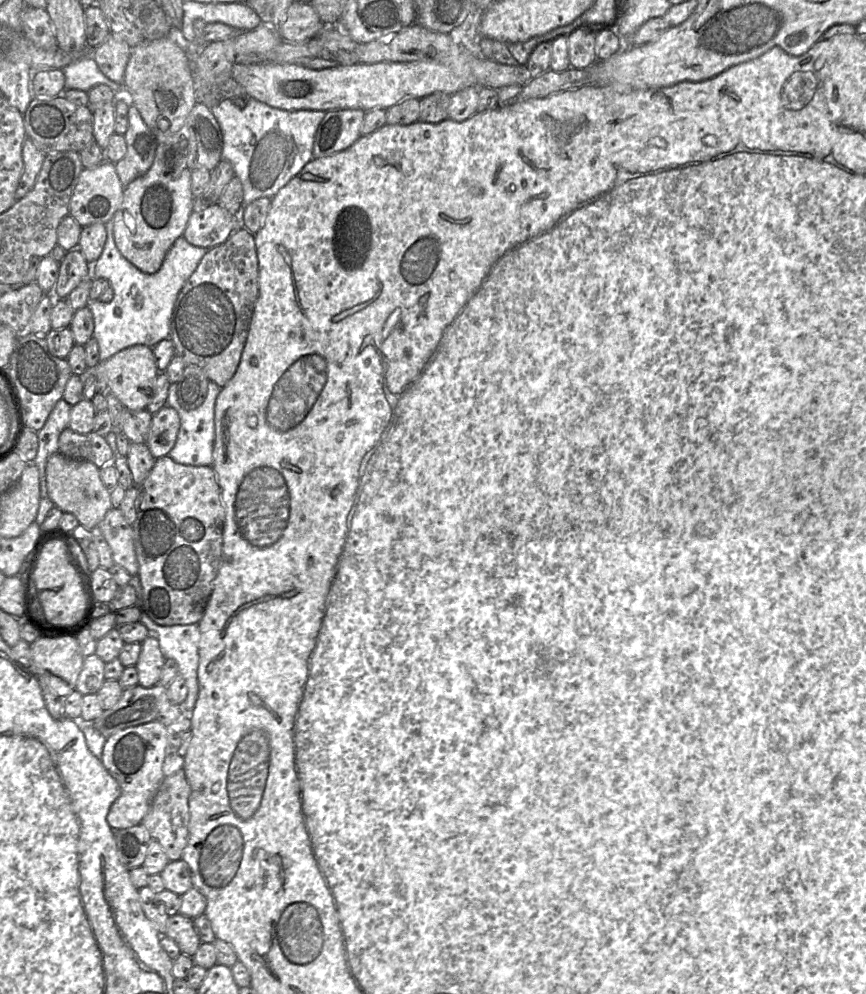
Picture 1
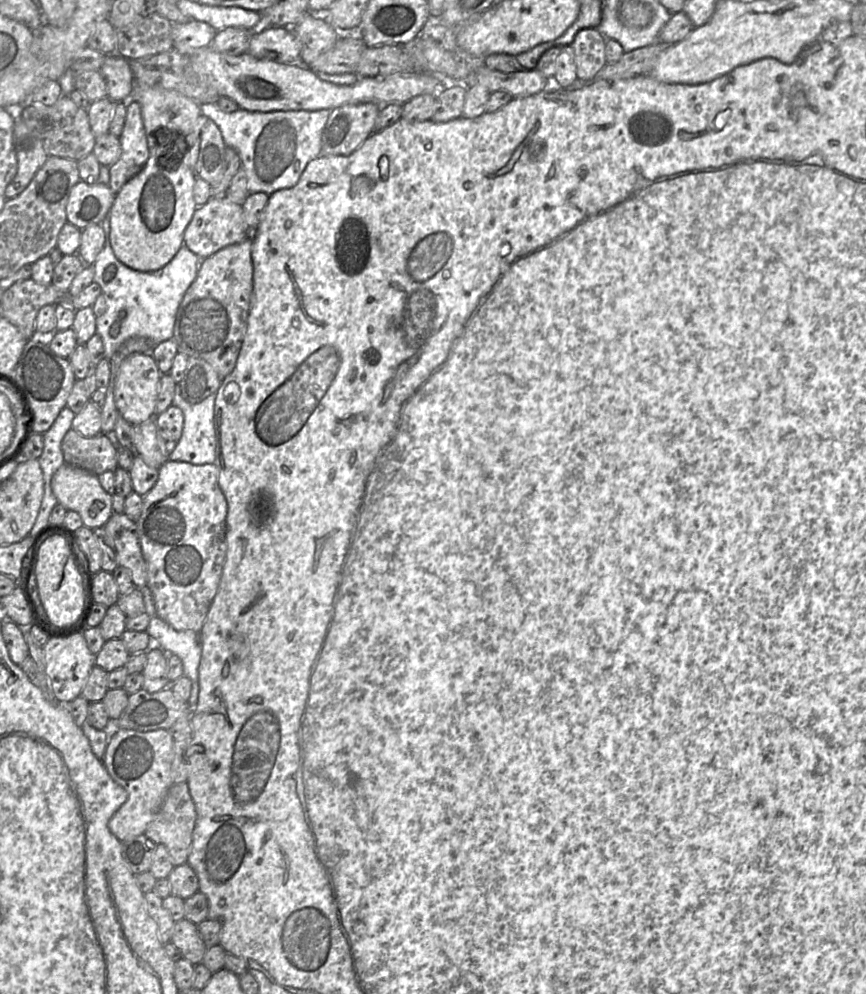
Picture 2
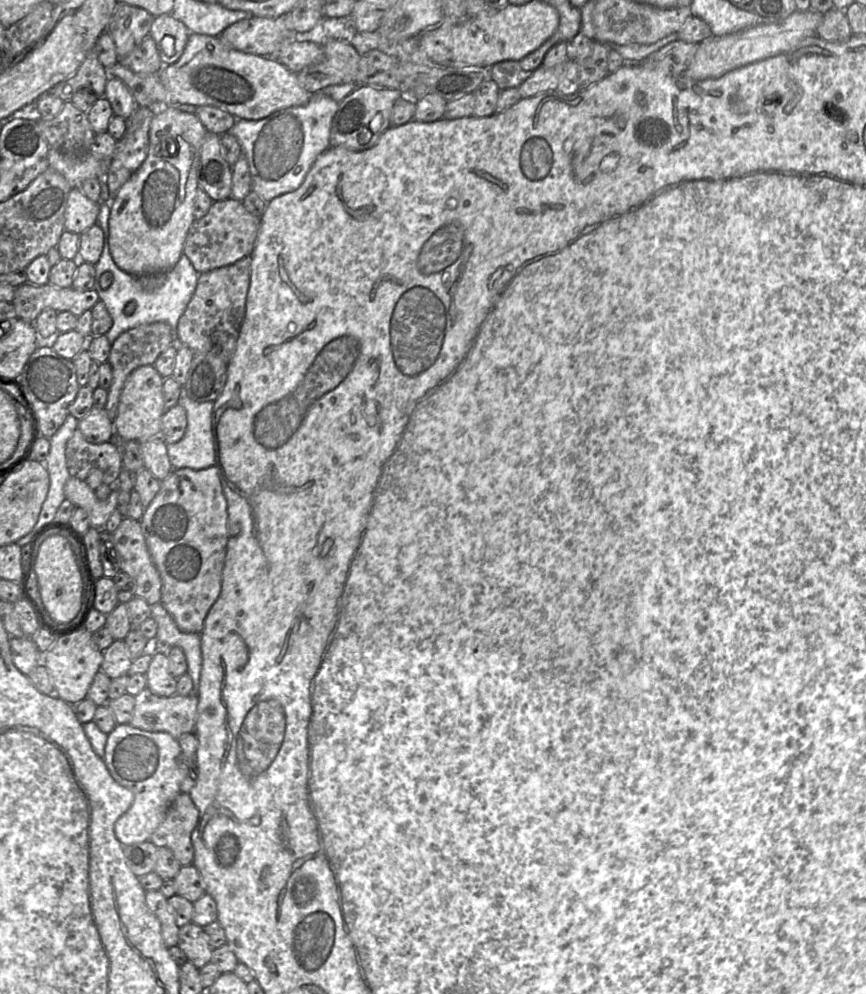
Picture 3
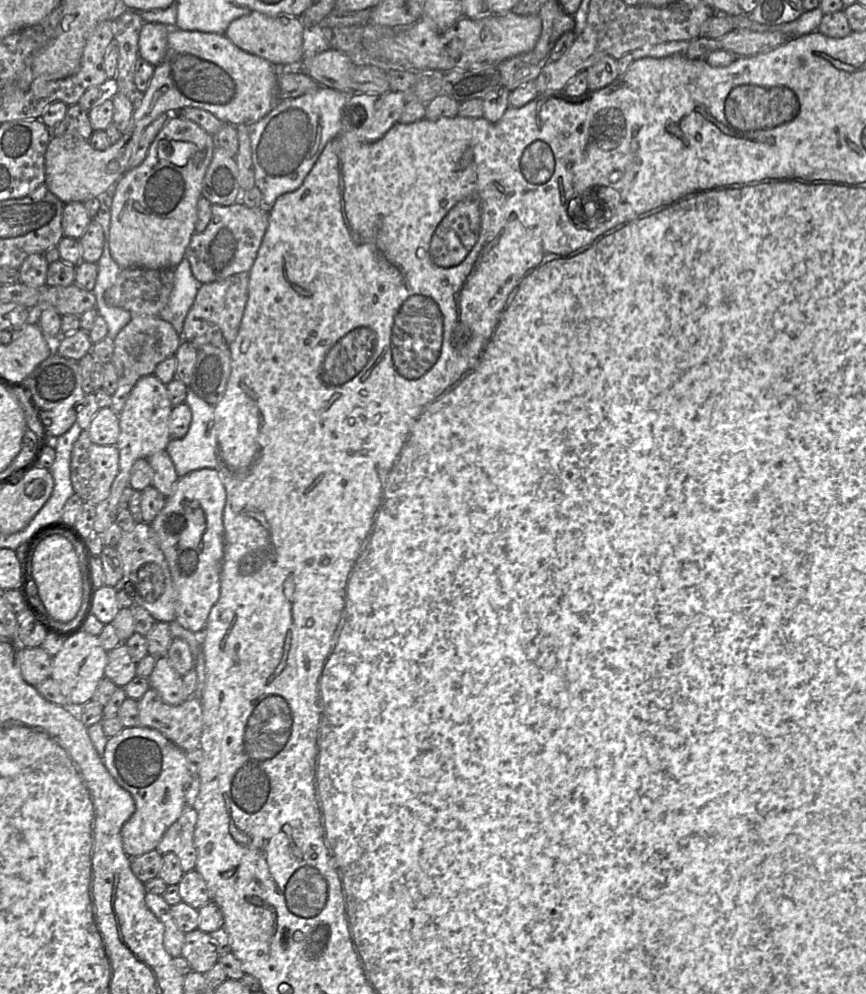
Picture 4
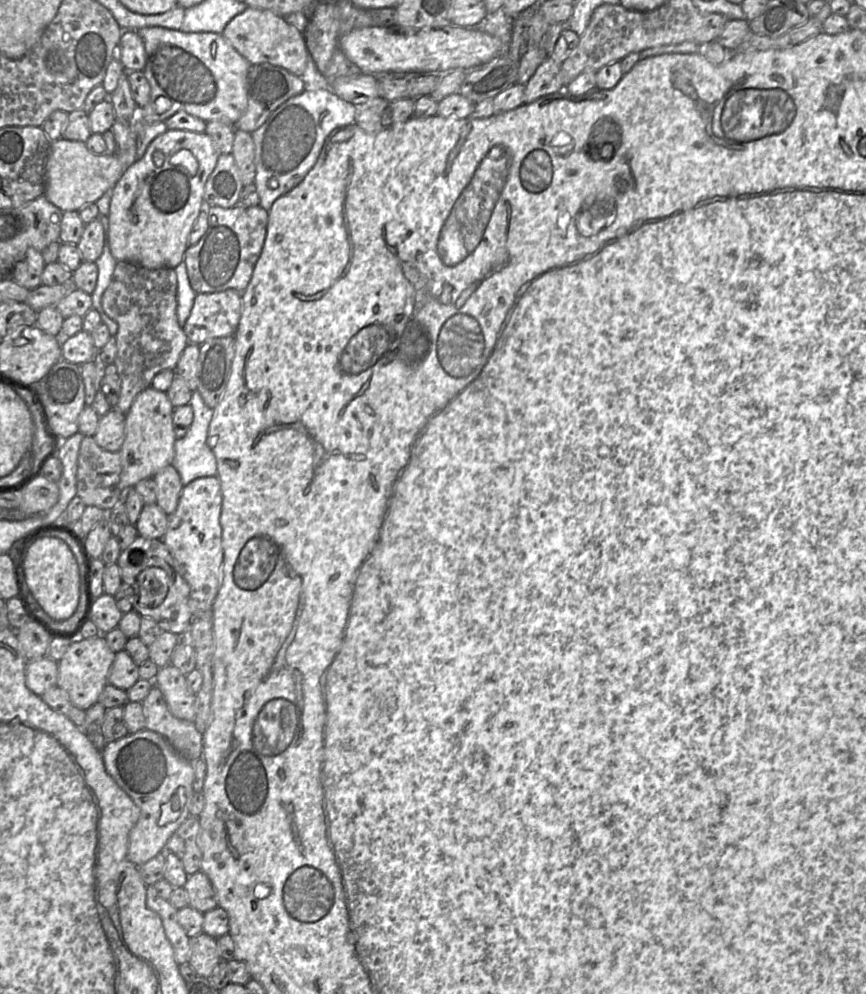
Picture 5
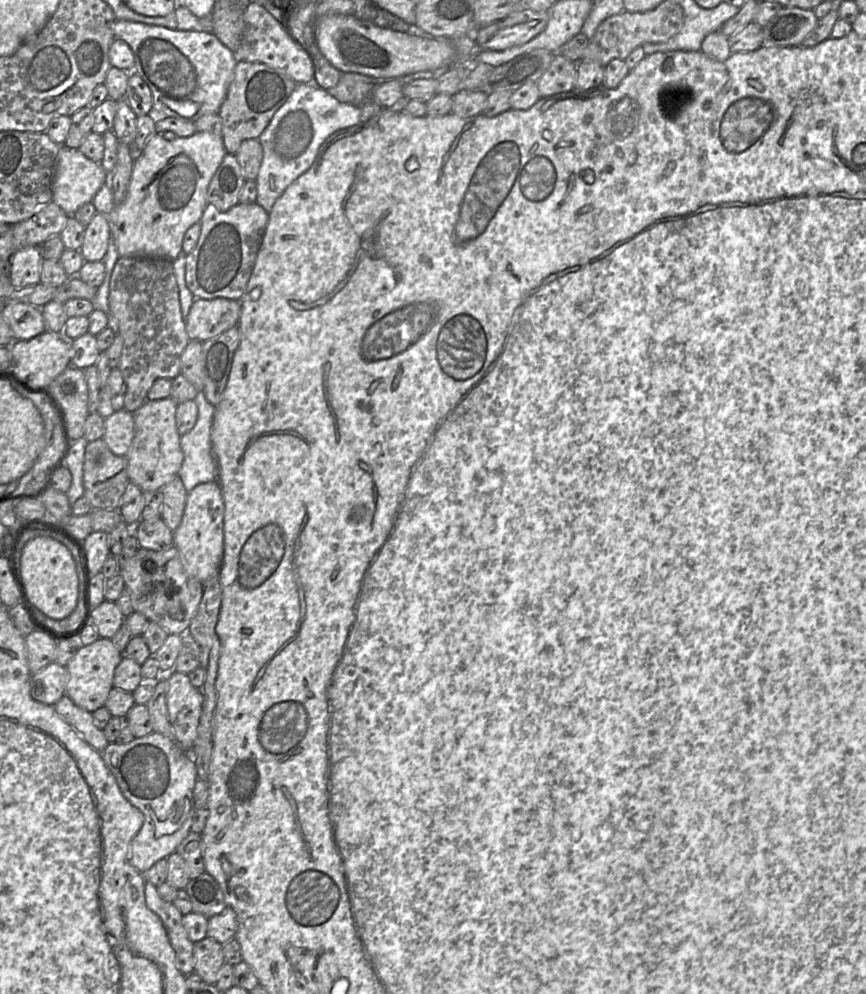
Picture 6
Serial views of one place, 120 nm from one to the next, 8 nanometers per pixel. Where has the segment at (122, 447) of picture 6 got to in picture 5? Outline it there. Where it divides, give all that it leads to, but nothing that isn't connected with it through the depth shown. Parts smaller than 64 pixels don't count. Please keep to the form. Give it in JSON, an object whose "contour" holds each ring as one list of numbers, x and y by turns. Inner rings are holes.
{"contour":[[113,409,100,417,94,440,104,450,120,452,125,440,125,414]]}

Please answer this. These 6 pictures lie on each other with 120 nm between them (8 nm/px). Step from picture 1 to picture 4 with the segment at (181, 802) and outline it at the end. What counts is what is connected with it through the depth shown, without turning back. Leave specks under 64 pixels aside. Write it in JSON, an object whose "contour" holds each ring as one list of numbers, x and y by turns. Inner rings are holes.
{"contour":[[185,805,180,817,163,834,156,849,163,855,174,853,184,873,195,870,197,852,194,846,194,831,197,812,194,807]]}

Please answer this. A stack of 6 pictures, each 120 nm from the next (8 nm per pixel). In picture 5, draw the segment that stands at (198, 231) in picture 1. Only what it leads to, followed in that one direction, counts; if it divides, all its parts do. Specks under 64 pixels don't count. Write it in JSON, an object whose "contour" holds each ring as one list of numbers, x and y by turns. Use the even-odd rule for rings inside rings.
{"contour":[[236,205,232,208,210,206,208,228,195,245,185,251,187,275,196,293,214,293,227,289,243,292,261,254,267,232,268,212,261,206]]}

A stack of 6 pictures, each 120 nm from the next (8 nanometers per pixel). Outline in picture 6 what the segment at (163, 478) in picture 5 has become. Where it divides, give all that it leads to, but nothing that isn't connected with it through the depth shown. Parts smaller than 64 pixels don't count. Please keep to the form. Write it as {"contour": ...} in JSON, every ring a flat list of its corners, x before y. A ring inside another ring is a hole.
{"contour":[[177,475,162,488,163,502,161,518,169,529,174,531,181,523,188,491]]}

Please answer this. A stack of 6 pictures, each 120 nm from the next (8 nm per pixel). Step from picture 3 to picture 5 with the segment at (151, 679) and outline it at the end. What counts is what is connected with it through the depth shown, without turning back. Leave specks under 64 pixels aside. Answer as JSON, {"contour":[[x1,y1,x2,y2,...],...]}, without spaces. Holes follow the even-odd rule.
{"contour":[[168,664,159,667,153,683,161,690,170,712,177,718,193,721,196,715,196,693,187,685,186,675]]}

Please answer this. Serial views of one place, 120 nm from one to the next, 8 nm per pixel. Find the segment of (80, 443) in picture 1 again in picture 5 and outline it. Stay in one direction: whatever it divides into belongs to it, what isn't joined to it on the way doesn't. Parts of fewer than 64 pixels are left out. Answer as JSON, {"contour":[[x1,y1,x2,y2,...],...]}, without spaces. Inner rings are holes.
{"contour":[[84,436,80,444,77,466,77,495,86,506,97,506,107,512,122,500,125,491,119,487,122,462,120,452,102,449,92,436]]}

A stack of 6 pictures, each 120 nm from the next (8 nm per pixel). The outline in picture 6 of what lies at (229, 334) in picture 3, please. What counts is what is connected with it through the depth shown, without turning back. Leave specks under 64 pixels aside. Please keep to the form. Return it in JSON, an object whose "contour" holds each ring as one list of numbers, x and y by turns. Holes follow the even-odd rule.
{"contour":[[196,298,186,319,190,340,204,342,238,326,240,303,227,298]]}

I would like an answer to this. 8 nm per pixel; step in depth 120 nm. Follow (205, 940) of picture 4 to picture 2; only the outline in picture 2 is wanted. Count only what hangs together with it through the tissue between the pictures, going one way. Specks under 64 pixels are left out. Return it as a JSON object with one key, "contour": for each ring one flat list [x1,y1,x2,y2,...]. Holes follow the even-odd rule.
{"contour":[[187,919,175,922,171,942,181,952,182,958,193,965,202,963,207,947,197,925]]}

